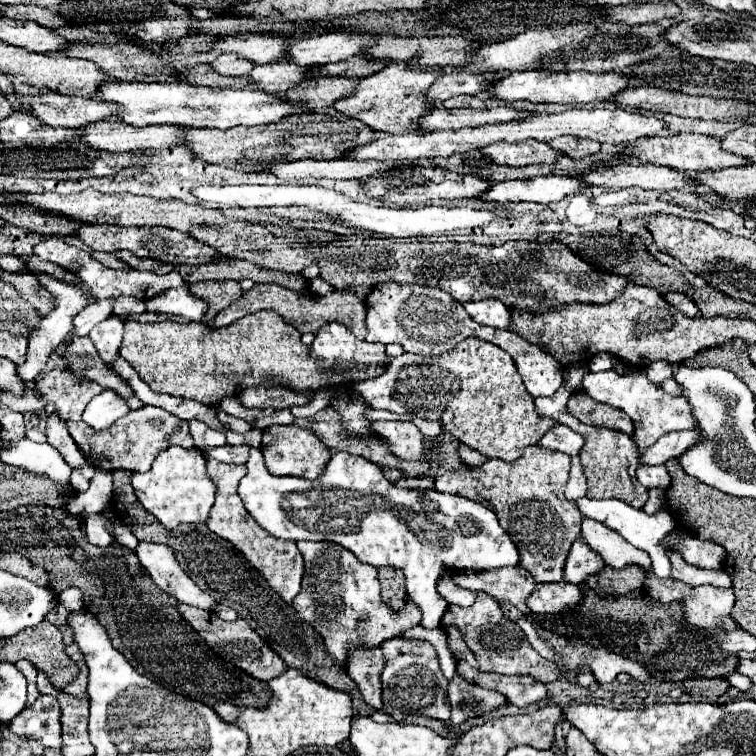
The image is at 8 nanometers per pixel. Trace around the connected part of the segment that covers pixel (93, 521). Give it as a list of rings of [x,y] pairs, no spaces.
[[[95,513],[95,515],[89,515],[85,519],[85,529],[87,529],[87,539],[93,543],[93,545],[99,545],[99,547],[107,547],[107,545],[115,545],[115,539],[111,537],[109,529],[107,529],[107,523],[105,521],[113,521],[111,517],[107,517],[105,513]]]

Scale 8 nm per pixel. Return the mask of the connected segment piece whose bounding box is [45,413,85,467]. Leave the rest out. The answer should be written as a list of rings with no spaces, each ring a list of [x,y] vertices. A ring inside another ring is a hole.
[[[49,415],[47,419],[47,443],[51,443],[69,463],[69,467],[81,467],[85,463],[83,453],[79,453],[77,445],[71,441],[71,435],[67,433],[67,423],[57,415]]]

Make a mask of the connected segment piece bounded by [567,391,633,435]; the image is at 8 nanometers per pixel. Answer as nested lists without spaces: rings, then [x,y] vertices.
[[[583,391],[571,393],[567,411],[585,425],[609,427],[609,429],[623,431],[627,435],[633,433],[631,417],[627,417],[627,413],[623,413],[621,409],[609,407],[609,405],[599,405],[597,401],[591,401],[591,397],[587,397],[587,393],[583,393]]]

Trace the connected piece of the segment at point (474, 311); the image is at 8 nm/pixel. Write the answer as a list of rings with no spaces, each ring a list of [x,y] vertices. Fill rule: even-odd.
[[[483,299],[483,301],[469,301],[463,305],[465,311],[481,325],[495,327],[495,329],[509,329],[511,325],[511,311],[497,299]]]

